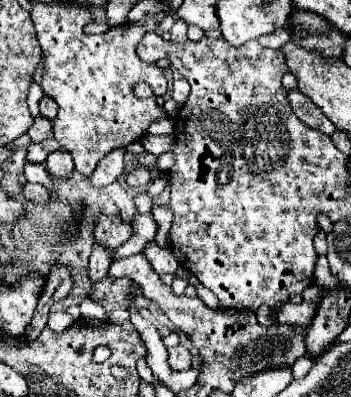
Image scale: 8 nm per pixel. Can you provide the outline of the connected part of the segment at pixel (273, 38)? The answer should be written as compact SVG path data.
M282 28L282 30L276 30L276 32L268 34L268 36L260 36L260 38L258 38L258 42L260 42L262 46L272 48L272 50L282 48L288 40L290 40L290 32L288 32L288 28Z

